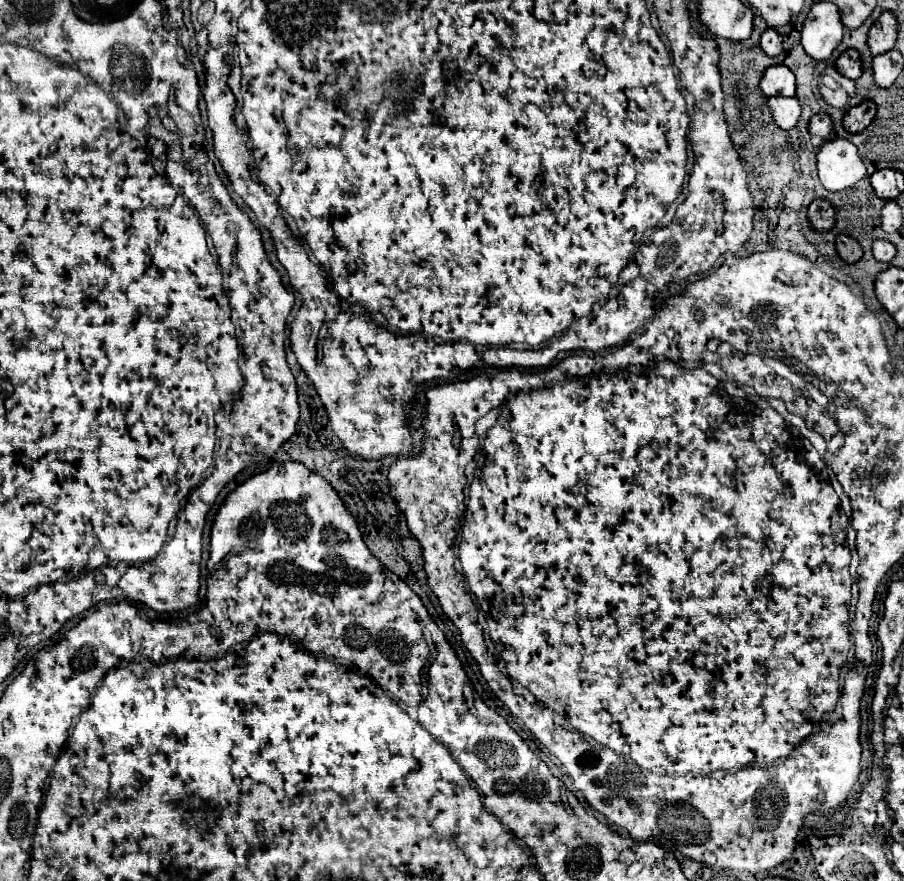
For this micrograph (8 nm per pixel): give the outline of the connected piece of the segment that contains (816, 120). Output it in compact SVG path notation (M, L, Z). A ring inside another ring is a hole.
M824 112L812 116L808 130L810 130L810 134L820 136L822 140L828 140L828 136L830 136L830 132L832 132L832 118L830 118L828 114L824 114Z

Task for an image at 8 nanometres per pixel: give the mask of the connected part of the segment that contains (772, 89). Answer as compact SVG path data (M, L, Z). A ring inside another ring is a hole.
M774 64L764 72L760 88L766 96L794 96L796 76L790 68L784 68L784 64Z

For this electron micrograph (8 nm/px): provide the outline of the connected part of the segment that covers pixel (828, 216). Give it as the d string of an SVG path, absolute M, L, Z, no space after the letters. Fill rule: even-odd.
M816 198L808 208L808 220L820 232L832 230L834 228L834 206L824 198Z

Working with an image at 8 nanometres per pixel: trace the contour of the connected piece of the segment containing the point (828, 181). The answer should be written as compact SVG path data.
M850 140L826 142L816 158L820 182L828 190L850 188L866 174L866 164Z

